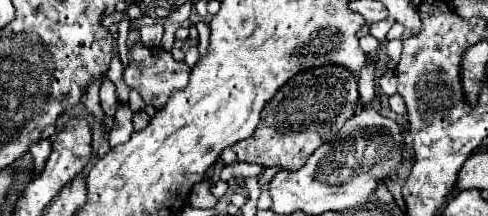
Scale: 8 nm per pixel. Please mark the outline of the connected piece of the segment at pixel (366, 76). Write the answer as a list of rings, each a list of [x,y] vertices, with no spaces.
[[[367,62],[365,70],[361,70],[359,74],[359,96],[363,100],[363,104],[369,104],[375,96],[375,66],[371,62]]]

